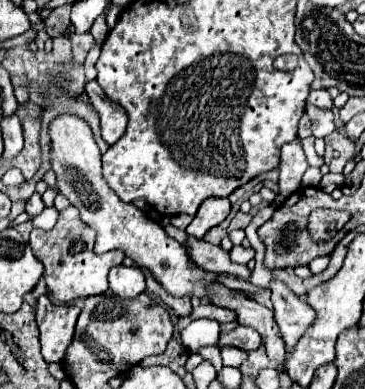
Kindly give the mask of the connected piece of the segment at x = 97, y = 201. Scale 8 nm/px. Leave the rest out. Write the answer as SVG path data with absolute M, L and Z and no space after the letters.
M63 114L51 122L51 154L53 170L57 174L57 188L69 202L79 208L81 220L97 232L95 252L103 254L109 250L121 250L137 266L147 268L157 282L161 282L173 296L197 296L207 298L207 286L215 284L217 274L207 274L195 264L189 264L185 248L169 238L165 230L147 218L147 214L133 204L125 204L107 186L101 174L101 152L95 144L91 128L73 114Z

